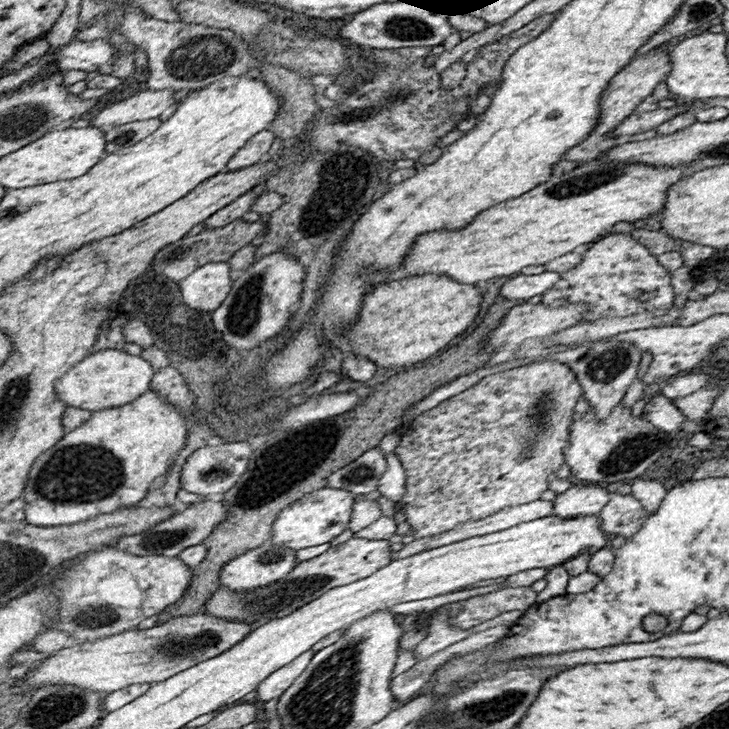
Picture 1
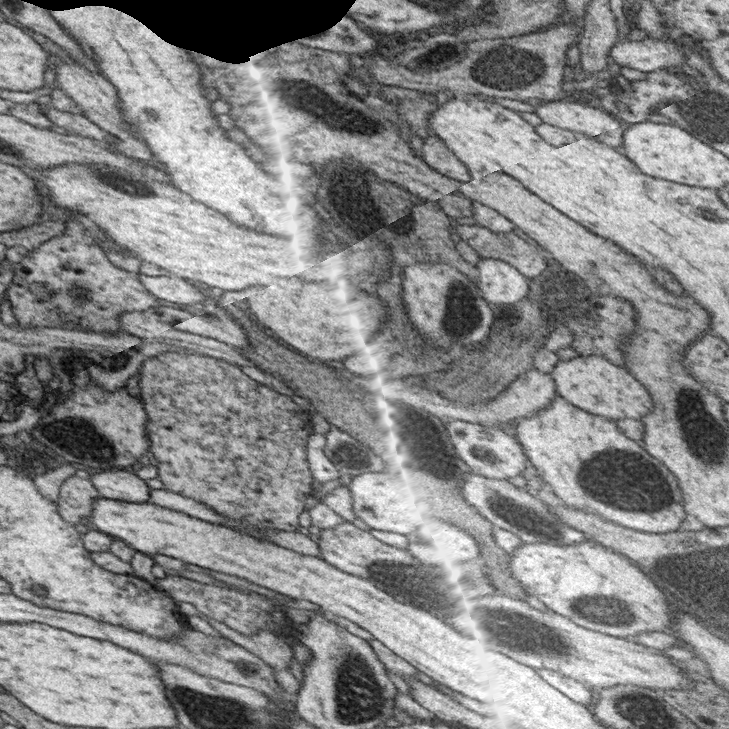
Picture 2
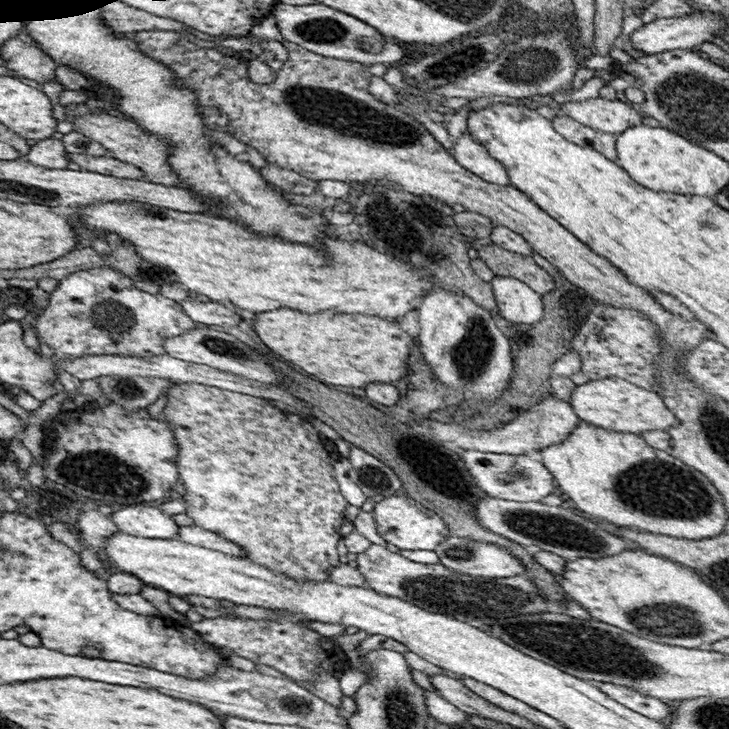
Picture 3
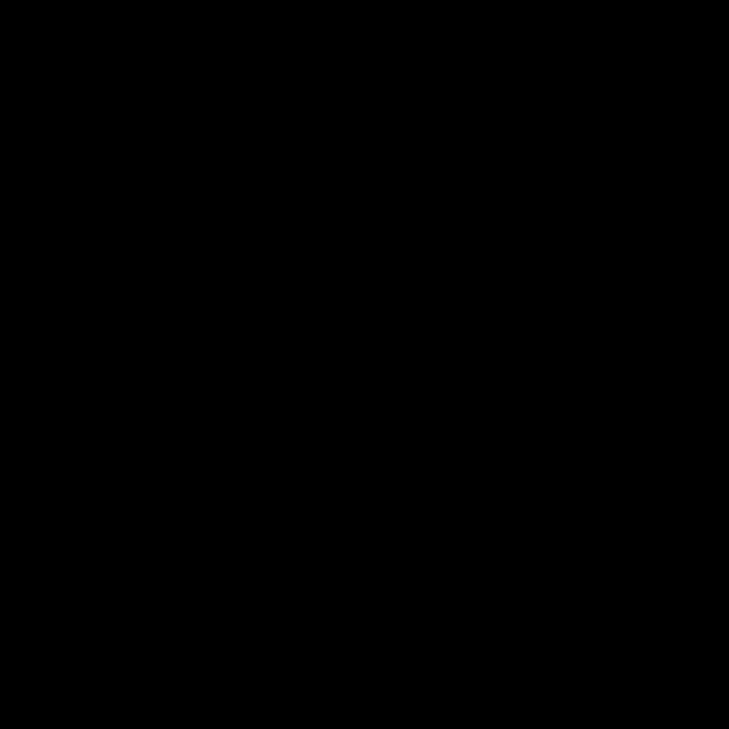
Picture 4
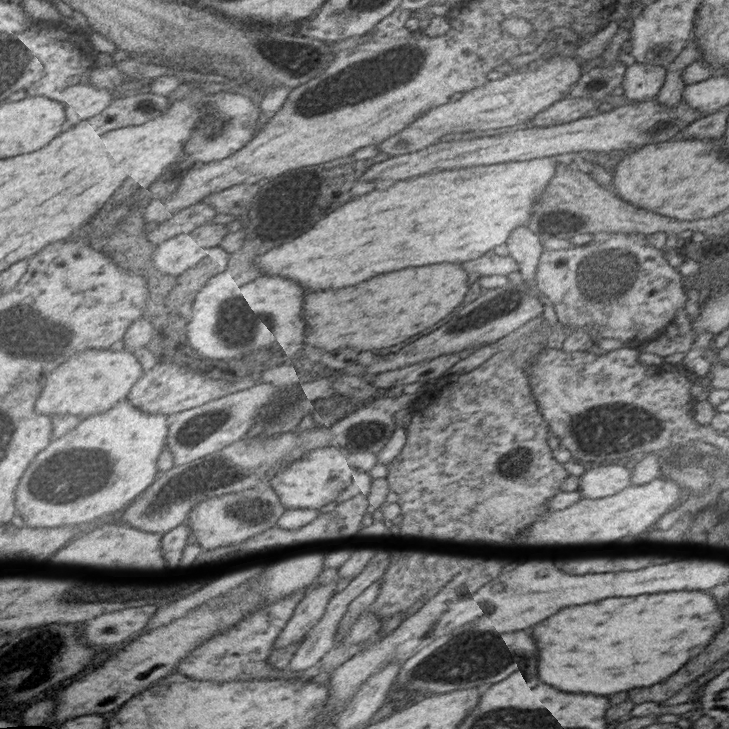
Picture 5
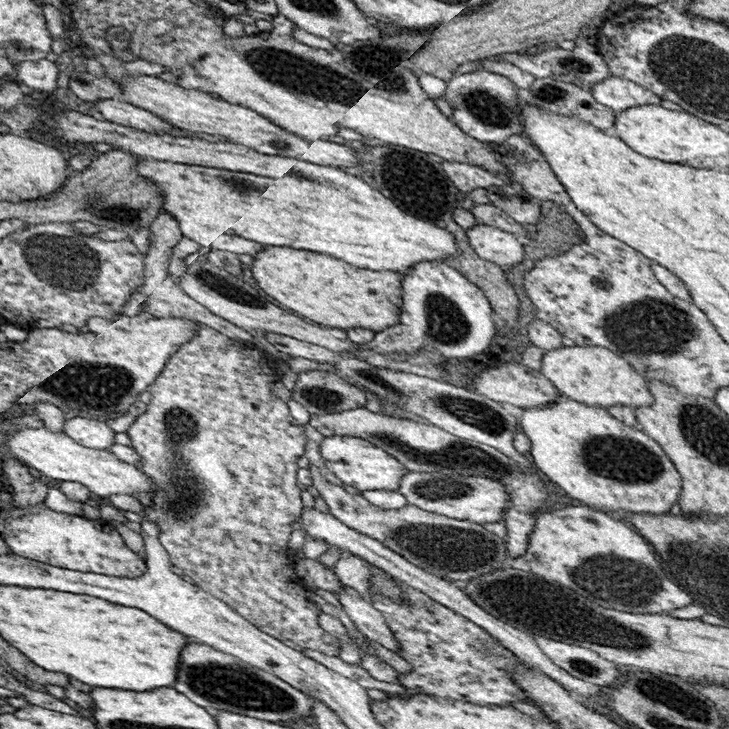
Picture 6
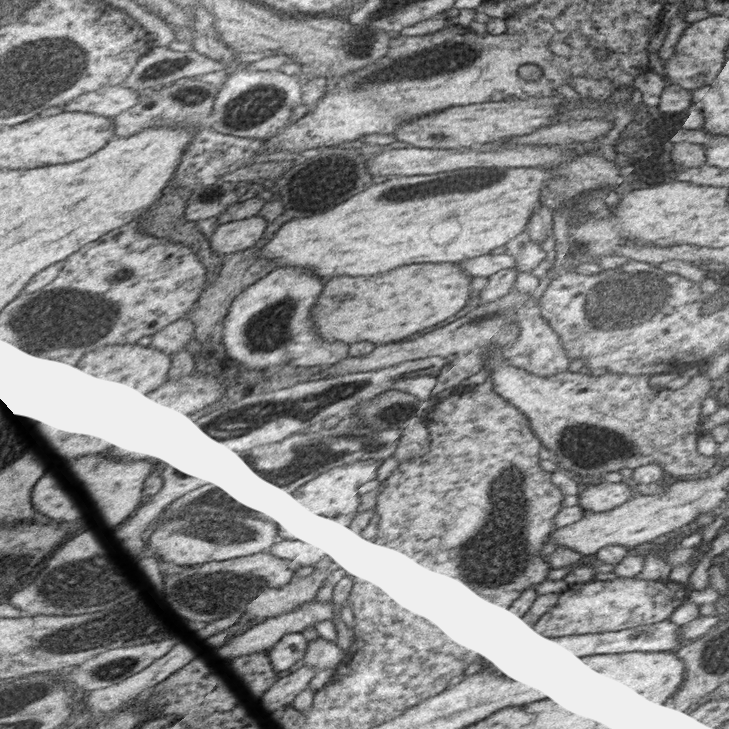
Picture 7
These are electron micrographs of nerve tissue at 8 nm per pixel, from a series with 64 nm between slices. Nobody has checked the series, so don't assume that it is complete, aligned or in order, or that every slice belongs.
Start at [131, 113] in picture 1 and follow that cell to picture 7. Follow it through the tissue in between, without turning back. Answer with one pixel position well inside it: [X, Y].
[116, 100]

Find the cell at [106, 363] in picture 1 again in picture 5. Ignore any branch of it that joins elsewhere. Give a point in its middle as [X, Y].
[92, 382]

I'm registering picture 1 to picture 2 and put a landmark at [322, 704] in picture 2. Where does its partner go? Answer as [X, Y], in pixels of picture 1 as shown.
[366, 707]

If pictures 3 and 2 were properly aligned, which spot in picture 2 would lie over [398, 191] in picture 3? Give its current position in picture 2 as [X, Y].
[365, 181]

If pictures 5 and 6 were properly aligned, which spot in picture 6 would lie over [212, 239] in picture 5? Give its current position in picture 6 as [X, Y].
[483, 218]

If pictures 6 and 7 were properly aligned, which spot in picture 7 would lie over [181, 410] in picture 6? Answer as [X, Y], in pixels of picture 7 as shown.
[507, 468]

